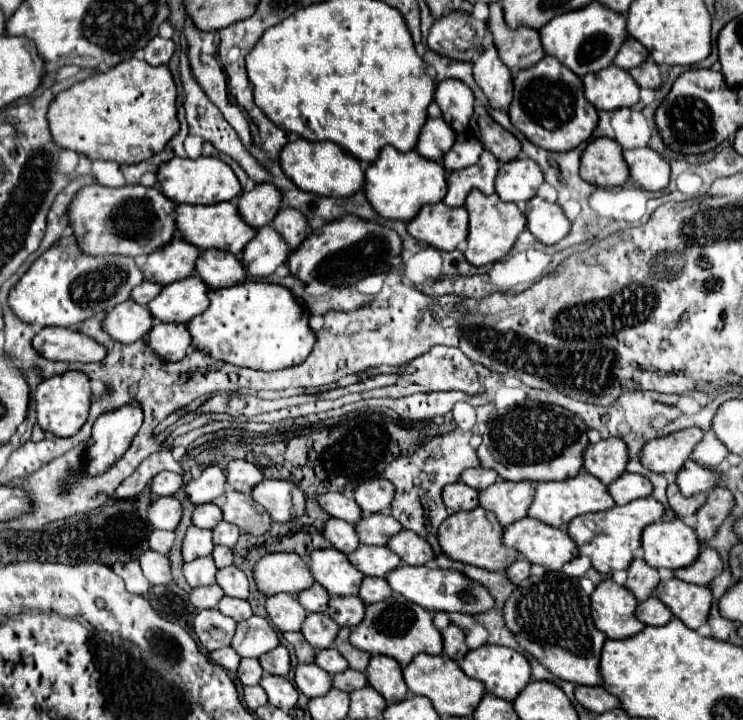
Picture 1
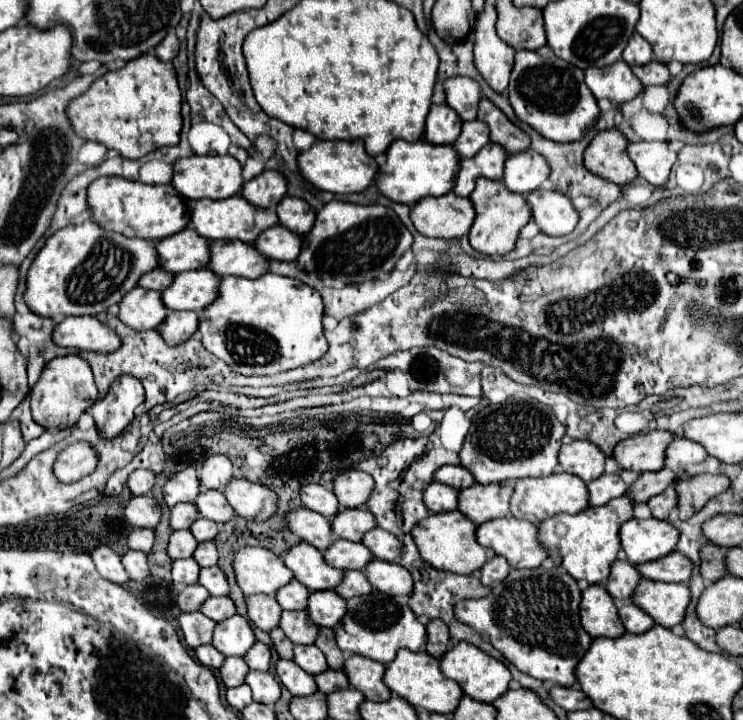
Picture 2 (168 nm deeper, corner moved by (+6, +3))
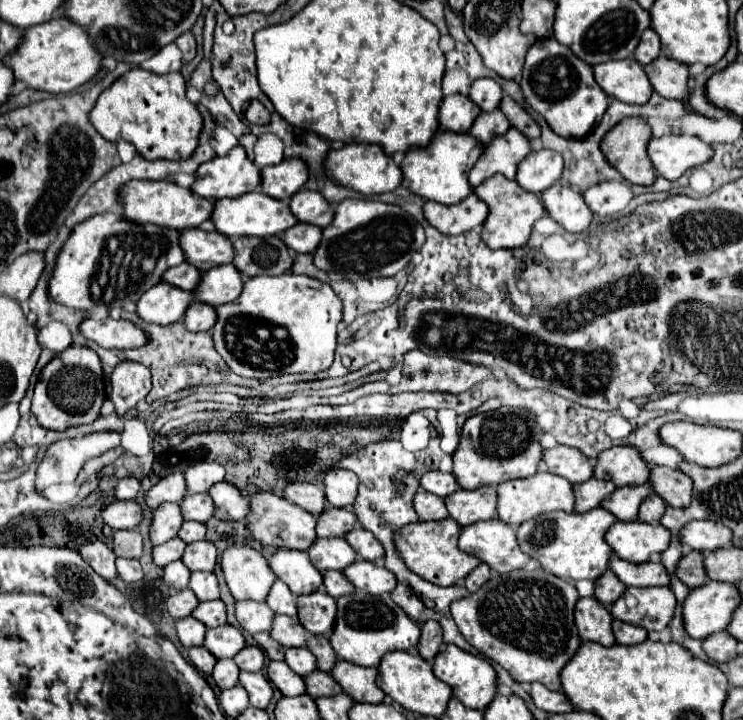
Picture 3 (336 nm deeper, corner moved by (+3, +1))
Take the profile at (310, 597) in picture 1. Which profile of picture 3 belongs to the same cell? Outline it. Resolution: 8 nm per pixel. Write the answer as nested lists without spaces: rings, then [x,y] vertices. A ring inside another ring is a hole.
[[[277,581],[267,597],[267,605],[275,611],[275,613],[283,613],[283,615],[297,615],[297,597],[289,591],[289,587],[281,581]]]

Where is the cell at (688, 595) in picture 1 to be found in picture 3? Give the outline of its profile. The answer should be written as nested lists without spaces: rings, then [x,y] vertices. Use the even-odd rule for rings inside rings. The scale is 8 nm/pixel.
[[[627,587],[611,607],[611,615],[625,623],[635,623],[647,631],[663,631],[677,607],[669,587]]]

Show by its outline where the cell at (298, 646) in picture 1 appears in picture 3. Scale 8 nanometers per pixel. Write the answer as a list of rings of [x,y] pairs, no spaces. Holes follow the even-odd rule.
[[[259,633],[259,635],[253,635],[253,637],[259,643],[259,647],[269,655],[269,659],[273,659],[273,661],[285,659],[285,647],[281,647],[275,639],[271,639],[269,633]]]

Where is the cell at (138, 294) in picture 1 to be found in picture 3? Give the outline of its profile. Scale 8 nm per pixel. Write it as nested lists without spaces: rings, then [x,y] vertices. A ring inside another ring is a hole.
[[[181,263],[163,273],[163,281],[167,281],[173,287],[185,289],[185,291],[191,291],[193,287],[197,287],[199,277],[201,277],[201,273],[195,267],[189,267],[189,263]]]

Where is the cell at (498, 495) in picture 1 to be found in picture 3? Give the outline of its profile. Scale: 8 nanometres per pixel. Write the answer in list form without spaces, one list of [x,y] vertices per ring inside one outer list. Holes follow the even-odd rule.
[[[485,485],[479,489],[459,489],[445,497],[447,511],[461,527],[473,525],[477,521],[497,517],[497,487]]]

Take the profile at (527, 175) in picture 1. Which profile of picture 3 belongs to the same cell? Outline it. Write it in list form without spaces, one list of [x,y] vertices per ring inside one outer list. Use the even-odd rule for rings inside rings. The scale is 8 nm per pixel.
[[[541,149],[541,151],[527,155],[519,163],[515,181],[525,191],[541,195],[545,189],[549,189],[561,177],[561,171],[563,171],[561,155],[551,149]]]

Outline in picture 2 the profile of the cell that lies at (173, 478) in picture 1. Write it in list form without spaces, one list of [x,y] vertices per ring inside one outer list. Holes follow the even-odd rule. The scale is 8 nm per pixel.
[[[136,469],[128,477],[128,483],[126,483],[126,487],[130,489],[132,495],[146,495],[146,493],[150,493],[152,485],[154,485],[154,473],[146,471],[146,469]]]

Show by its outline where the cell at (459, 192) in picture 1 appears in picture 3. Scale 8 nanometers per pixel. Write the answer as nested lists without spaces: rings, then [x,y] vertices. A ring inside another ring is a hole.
[[[509,129],[505,135],[493,139],[493,143],[489,143],[483,149],[481,157],[477,159],[477,163],[469,173],[471,189],[481,185],[485,179],[493,177],[495,173],[501,173],[507,179],[513,179],[519,161],[529,151],[531,151],[529,139],[525,139],[525,135],[521,135],[517,129]]]

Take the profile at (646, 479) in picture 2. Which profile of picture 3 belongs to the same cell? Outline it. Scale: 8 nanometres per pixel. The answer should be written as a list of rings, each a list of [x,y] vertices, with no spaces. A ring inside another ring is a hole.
[[[651,483],[633,485],[633,487],[621,487],[609,499],[605,499],[605,503],[601,503],[601,507],[611,511],[619,521],[635,521],[641,501],[651,491],[653,491]]]

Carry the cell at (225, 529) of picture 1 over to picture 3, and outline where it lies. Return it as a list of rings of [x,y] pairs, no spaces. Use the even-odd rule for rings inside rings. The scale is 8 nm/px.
[[[185,521],[183,527],[181,527],[181,531],[179,531],[179,537],[185,539],[185,543],[191,543],[191,541],[205,539],[205,533],[207,533],[205,525],[201,525],[197,521]]]

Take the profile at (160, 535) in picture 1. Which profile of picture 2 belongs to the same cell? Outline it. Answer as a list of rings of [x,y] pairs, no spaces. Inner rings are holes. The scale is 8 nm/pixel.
[[[134,529],[134,531],[130,531],[126,543],[128,543],[128,549],[150,553],[150,549],[154,545],[154,531],[152,529]]]

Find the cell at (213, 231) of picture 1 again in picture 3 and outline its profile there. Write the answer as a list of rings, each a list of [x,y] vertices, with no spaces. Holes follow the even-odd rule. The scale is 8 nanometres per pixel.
[[[261,191],[245,193],[235,199],[219,199],[215,201],[215,209],[211,213],[211,221],[215,225],[215,231],[219,231],[225,237],[241,235],[241,237],[271,237],[277,235],[297,223],[293,213],[289,211],[285,201],[277,201],[267,197]]]

